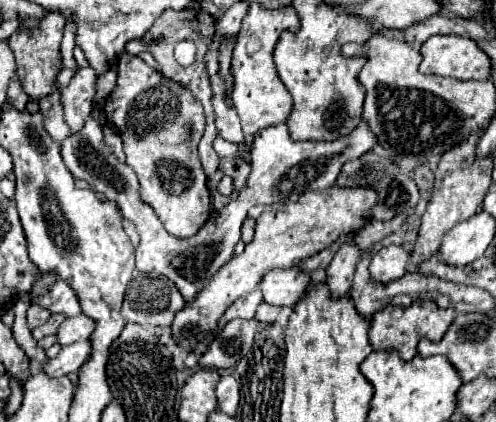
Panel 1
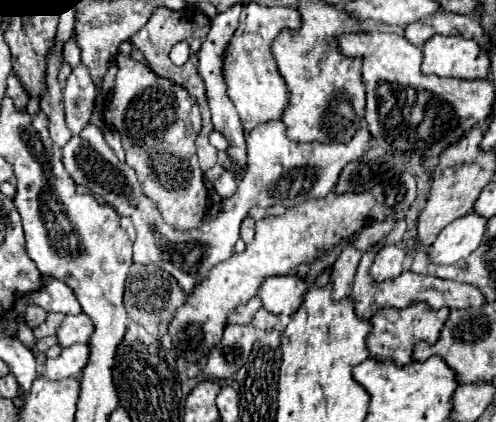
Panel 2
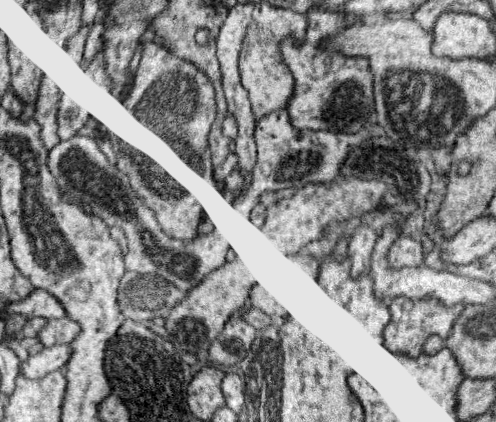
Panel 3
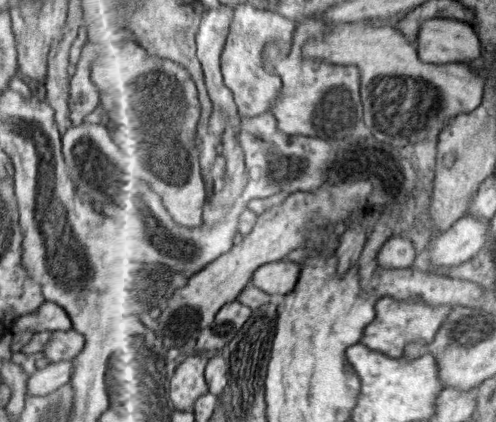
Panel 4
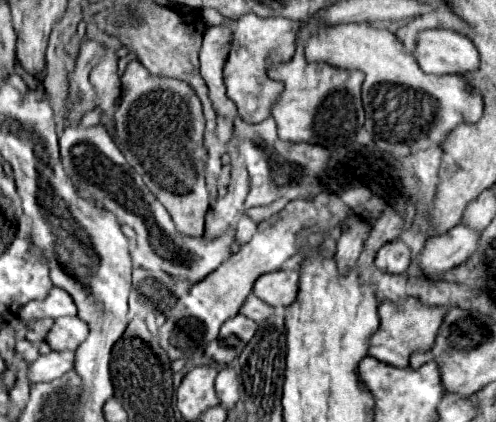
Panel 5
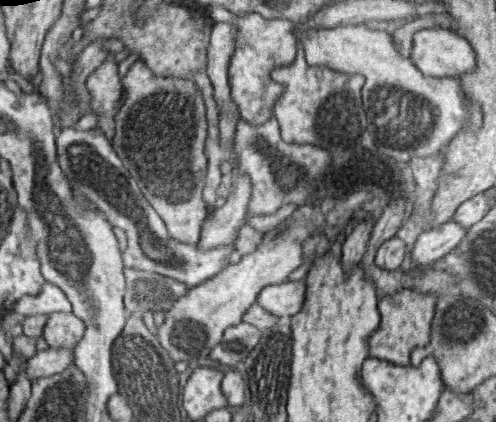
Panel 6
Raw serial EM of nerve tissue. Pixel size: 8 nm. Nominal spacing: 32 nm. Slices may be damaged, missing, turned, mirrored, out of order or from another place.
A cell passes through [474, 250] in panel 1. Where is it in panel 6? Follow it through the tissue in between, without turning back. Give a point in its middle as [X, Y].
[437, 242]

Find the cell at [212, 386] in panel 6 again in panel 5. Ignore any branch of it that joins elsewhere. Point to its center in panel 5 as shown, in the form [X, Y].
[197, 392]

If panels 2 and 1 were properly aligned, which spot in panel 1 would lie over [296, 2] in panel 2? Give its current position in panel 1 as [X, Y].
[295, 8]

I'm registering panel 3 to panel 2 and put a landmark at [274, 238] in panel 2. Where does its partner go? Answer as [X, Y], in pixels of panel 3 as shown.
[284, 220]

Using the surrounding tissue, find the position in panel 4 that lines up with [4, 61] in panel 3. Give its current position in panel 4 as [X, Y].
[10, 47]

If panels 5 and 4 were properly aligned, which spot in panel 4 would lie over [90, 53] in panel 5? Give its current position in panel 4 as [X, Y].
[91, 56]

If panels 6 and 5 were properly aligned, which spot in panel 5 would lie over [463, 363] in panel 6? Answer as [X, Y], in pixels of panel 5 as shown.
[463, 370]

